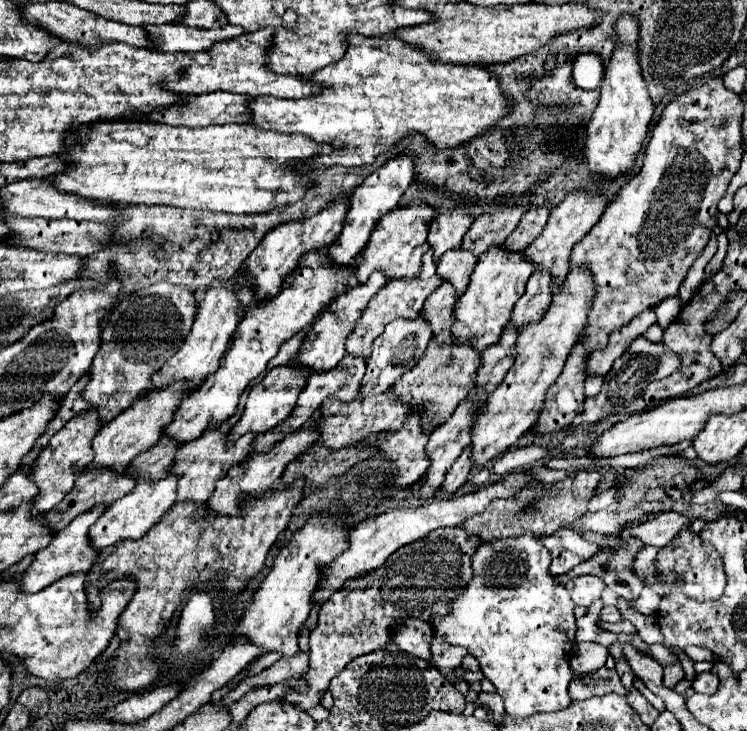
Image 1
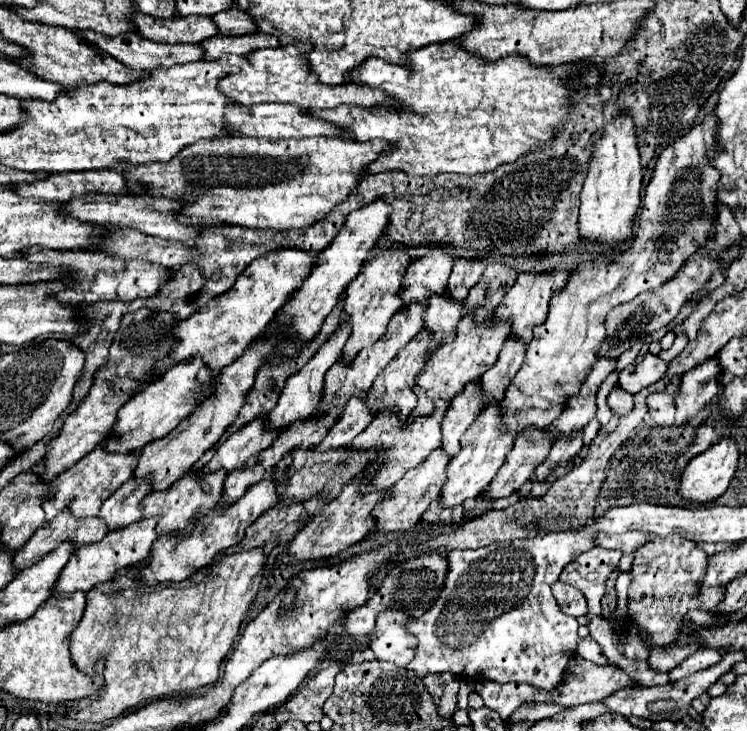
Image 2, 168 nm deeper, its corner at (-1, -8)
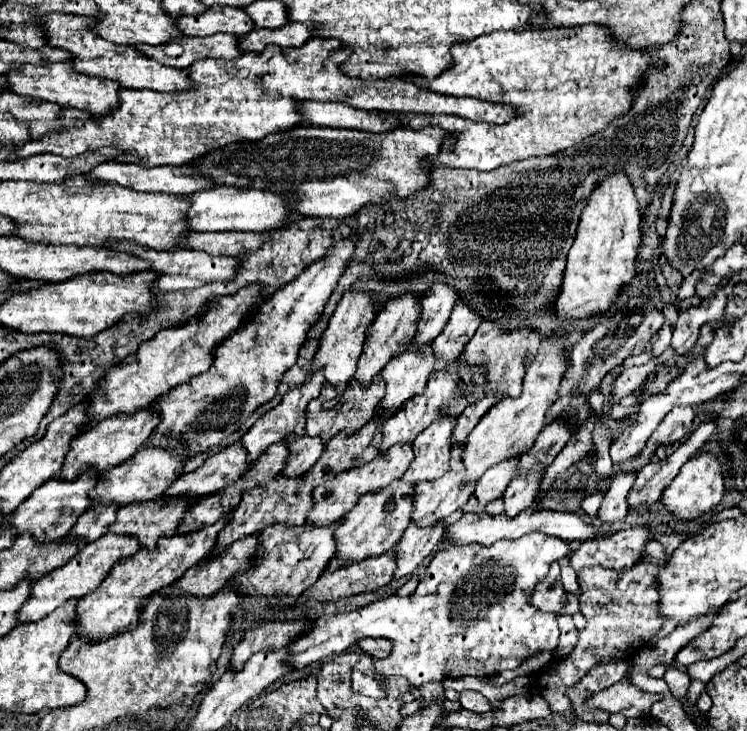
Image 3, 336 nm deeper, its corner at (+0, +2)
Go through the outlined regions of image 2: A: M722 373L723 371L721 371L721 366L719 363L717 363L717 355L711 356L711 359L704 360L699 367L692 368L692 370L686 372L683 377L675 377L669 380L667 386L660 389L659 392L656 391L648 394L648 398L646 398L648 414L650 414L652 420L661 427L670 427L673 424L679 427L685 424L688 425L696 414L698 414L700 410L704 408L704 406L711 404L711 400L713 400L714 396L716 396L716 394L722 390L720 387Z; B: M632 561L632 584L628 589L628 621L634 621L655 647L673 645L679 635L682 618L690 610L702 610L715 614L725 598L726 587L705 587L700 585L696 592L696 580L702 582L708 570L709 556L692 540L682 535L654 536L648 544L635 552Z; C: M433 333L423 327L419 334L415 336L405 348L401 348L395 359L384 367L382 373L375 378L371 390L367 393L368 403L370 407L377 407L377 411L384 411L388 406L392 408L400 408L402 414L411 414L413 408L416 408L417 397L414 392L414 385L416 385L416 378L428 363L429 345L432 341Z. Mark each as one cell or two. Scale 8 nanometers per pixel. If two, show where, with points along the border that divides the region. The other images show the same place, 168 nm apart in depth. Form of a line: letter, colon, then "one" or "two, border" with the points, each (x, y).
A: two, border (681, 377), (679, 390), (674, 397), (674, 423)
B: one
C: one

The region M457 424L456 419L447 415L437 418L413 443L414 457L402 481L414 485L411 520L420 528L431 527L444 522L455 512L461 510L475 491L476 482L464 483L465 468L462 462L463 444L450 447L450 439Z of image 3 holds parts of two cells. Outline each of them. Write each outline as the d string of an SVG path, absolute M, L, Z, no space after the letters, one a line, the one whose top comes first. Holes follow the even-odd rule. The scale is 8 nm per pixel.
M444 415L415 438L414 457L402 481L417 485L442 478L449 471L450 439L456 424L456 419Z
M457 444L450 449L450 469L442 478L436 480L418 482L414 485L413 508L411 520L420 528L431 527L438 522L444 522L455 512L461 510L475 491L476 482L464 483L465 468L462 462L463 444Z

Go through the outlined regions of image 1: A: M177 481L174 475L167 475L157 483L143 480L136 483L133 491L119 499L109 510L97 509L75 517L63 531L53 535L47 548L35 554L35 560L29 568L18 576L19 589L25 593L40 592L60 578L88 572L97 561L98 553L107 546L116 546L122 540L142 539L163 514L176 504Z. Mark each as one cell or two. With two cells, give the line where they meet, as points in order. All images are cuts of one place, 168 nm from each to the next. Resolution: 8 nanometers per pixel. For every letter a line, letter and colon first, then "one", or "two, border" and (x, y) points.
A: two, border (104, 510), (88, 528), (87, 532), (90, 547), (98, 552)

